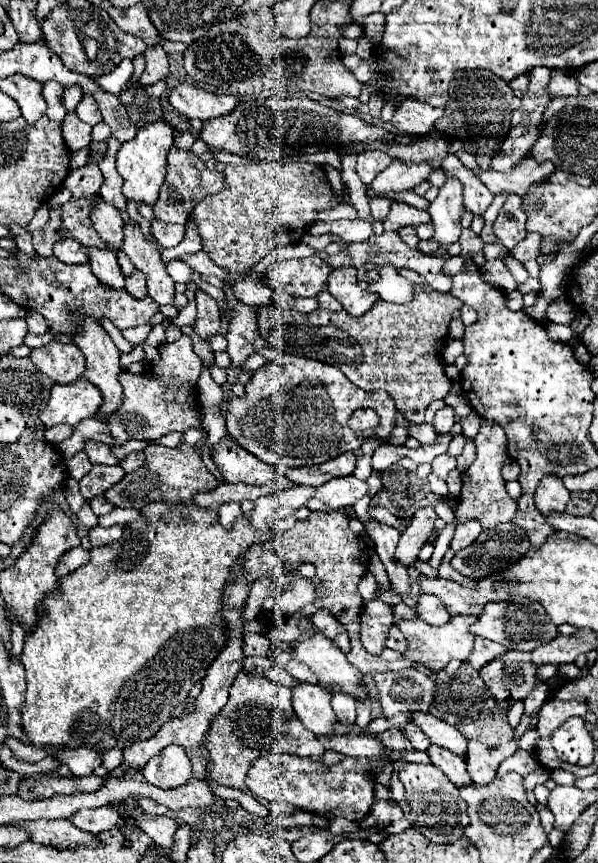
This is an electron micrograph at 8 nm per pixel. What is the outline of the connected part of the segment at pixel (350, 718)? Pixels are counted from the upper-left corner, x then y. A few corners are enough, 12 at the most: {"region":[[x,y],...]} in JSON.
{"region":[[344,694],[332,696],[338,722],[350,728],[356,720],[356,702]]}

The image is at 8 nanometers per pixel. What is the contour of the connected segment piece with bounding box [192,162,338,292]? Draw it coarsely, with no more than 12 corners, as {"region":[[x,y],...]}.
{"region":[[226,164],[192,218],[230,272],[296,244],[332,208],[322,166]]}

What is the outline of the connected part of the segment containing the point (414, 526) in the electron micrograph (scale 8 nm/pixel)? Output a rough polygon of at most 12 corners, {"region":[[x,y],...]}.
{"region":[[432,506],[416,510],[402,532],[396,560],[408,568],[434,528]]}

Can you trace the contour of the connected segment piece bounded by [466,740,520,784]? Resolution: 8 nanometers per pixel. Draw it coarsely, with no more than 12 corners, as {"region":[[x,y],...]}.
{"region":[[468,740],[466,764],[472,782],[490,784],[500,762],[518,742],[490,748]]}

